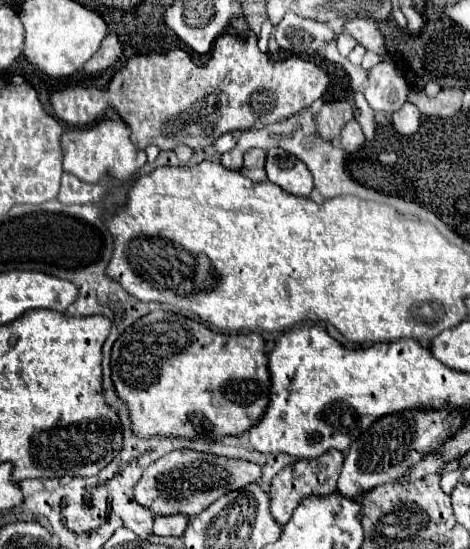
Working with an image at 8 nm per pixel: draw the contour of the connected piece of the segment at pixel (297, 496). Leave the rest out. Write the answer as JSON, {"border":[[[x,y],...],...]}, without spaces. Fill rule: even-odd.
{"border":[[[328,449],[328,453],[310,459],[310,461],[296,461],[288,467],[284,467],[274,479],[272,479],[272,489],[268,493],[270,497],[270,513],[274,517],[276,523],[286,525],[288,519],[292,517],[292,511],[300,505],[302,499],[318,495],[318,497],[326,497],[330,493],[336,491],[336,481],[338,481],[338,473],[342,469],[342,459],[344,455],[338,449]]]}

